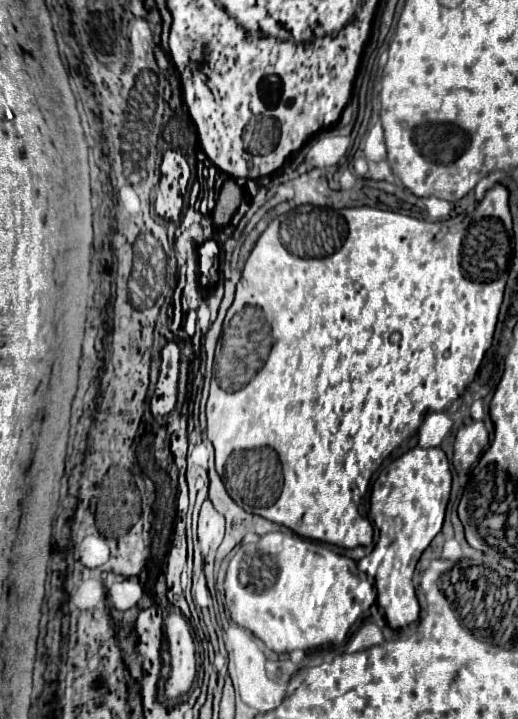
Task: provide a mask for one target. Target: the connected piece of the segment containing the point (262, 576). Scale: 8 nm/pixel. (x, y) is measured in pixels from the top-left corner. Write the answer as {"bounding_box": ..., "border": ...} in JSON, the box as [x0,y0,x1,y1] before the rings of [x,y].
{"bounding_box":[225,532,376,654],"border":[[[269,532],[255,544],[241,544],[231,558],[225,576],[225,606],[235,624],[253,632],[277,654],[311,650],[328,644],[341,646],[353,624],[376,601],[376,590],[366,578],[367,575],[358,570],[351,558],[335,554],[321,542],[305,540],[297,534]]]}

